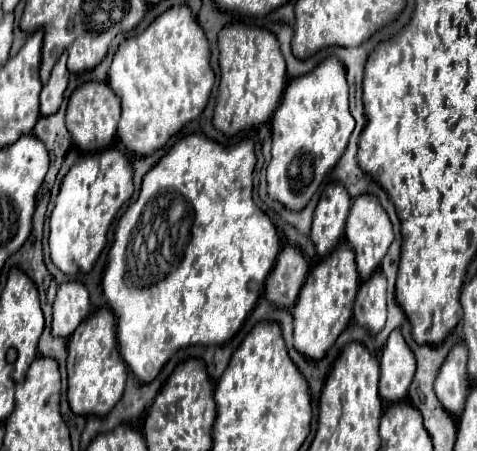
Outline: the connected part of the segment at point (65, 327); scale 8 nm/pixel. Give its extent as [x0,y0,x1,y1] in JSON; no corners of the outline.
[52,283,90,337]

